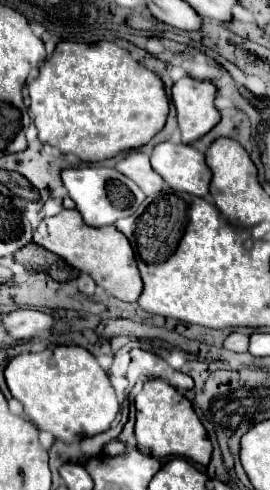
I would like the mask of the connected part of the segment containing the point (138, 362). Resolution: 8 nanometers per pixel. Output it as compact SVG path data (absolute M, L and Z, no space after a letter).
M132 349L130 355L132 355L130 367L128 367L130 385L134 385L140 377L158 377L160 381L178 389L192 389L194 387L192 377L172 369L162 357L154 355L150 351L142 351L142 349Z

